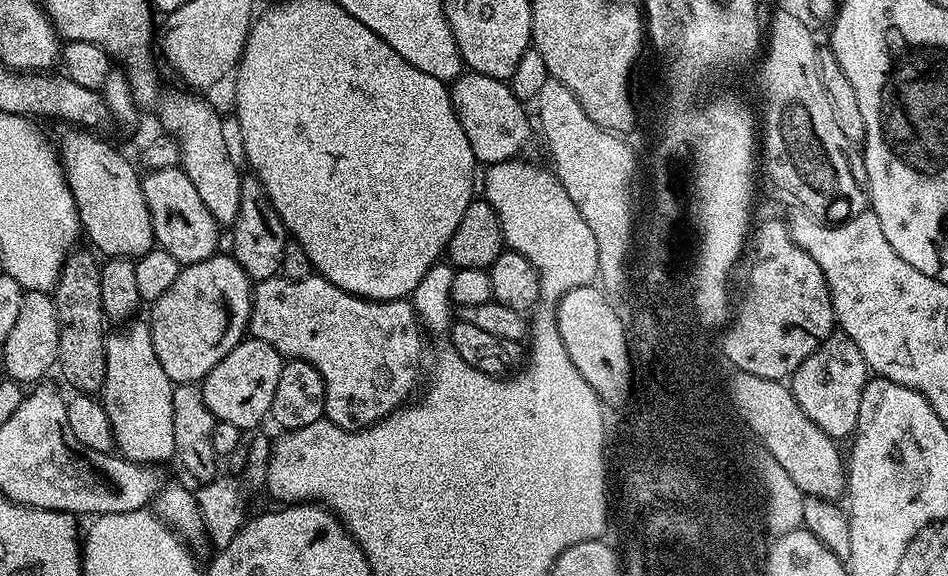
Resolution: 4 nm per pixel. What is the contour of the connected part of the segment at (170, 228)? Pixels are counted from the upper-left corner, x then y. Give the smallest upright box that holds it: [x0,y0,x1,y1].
[140,168,221,266]

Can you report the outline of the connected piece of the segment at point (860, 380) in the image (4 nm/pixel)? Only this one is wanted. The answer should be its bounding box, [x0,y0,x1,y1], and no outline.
[790,334,870,438]

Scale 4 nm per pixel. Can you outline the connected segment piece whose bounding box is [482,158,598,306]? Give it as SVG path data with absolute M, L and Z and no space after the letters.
M524 158L498 162L487 165L484 172L483 199L498 214L500 229L504 235L505 245L511 251L522 254L540 272L540 298L546 305L555 306L570 290L591 285L598 276L598 245L594 242L594 233L582 214L578 214L578 206L570 202L570 194L562 190L555 175L547 167L539 168L536 164L527 164Z

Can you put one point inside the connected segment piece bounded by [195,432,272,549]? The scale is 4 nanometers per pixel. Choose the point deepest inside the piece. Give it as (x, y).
(224, 501)

